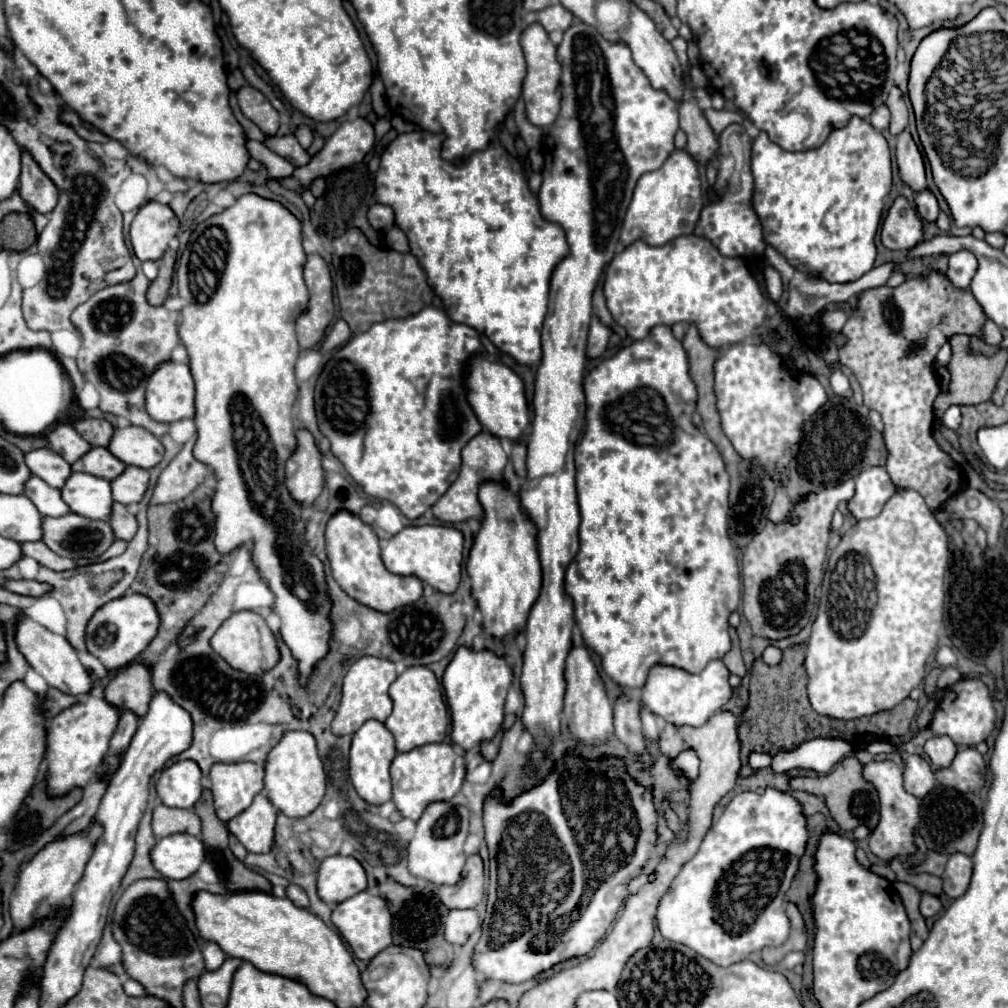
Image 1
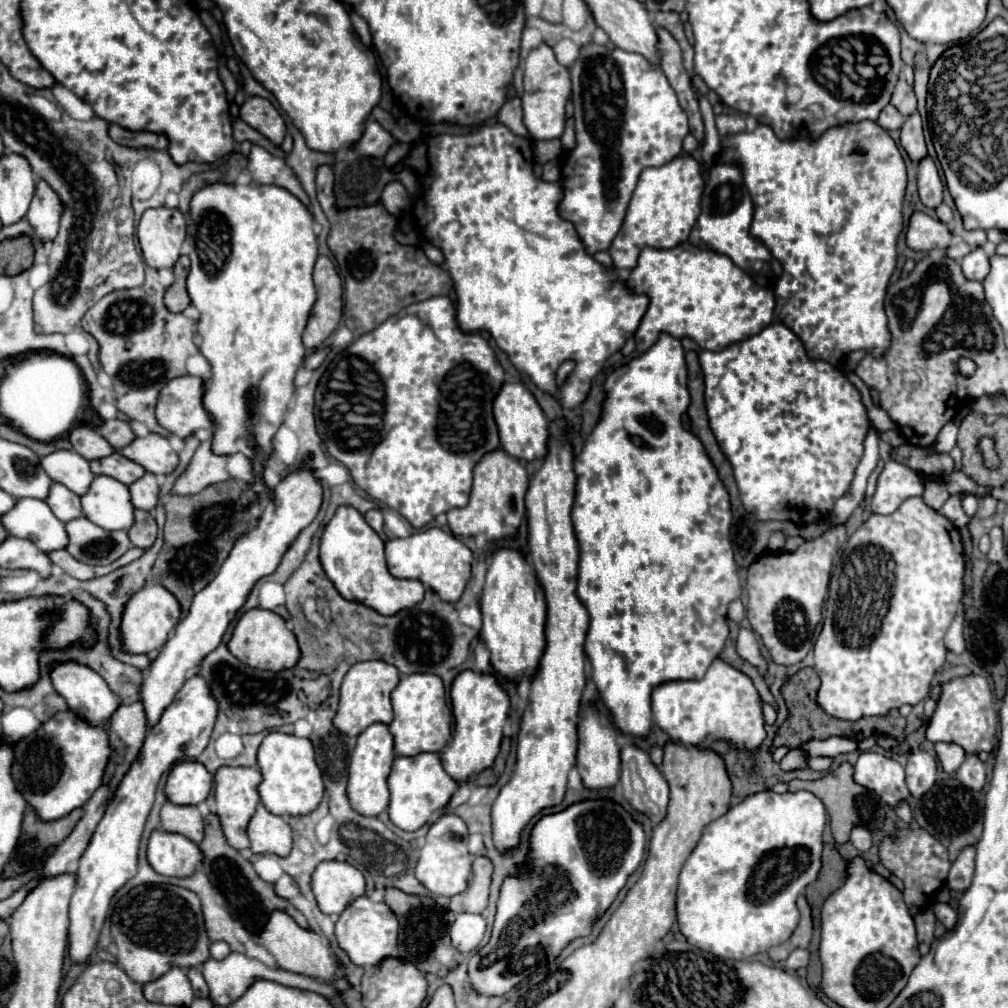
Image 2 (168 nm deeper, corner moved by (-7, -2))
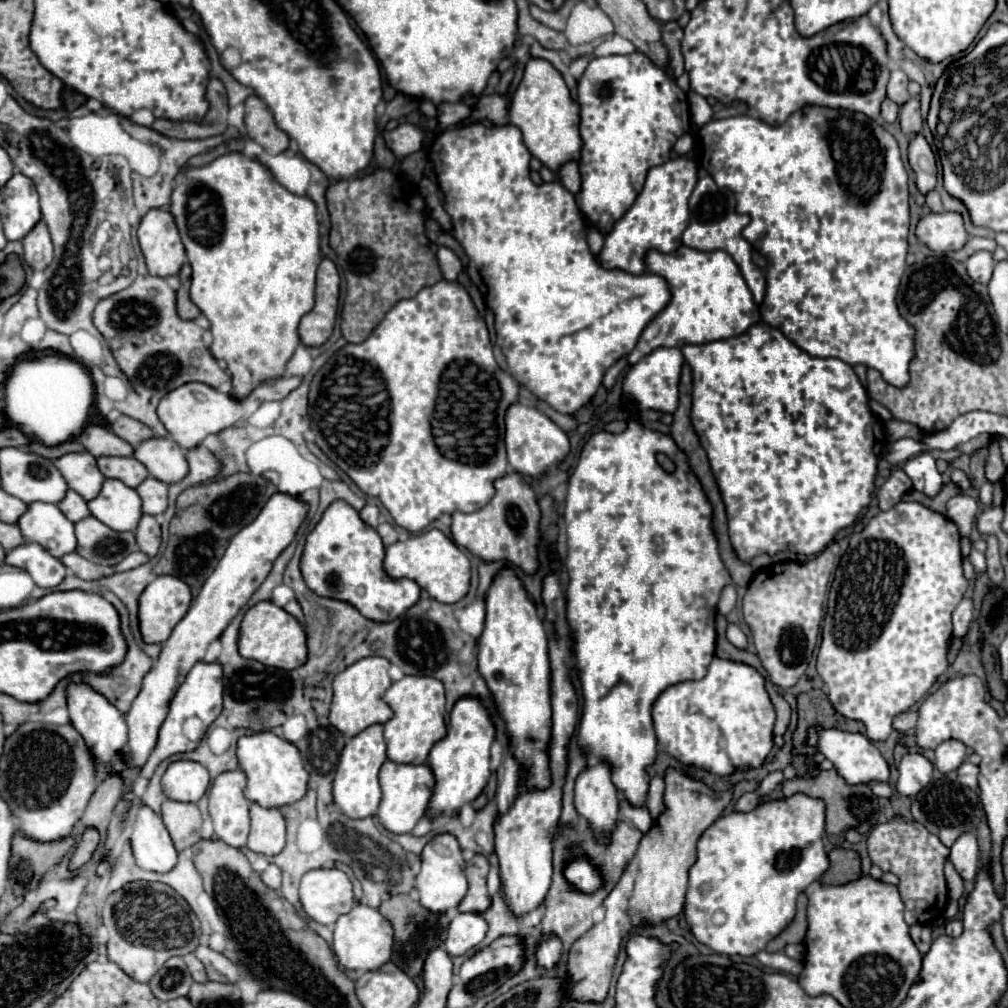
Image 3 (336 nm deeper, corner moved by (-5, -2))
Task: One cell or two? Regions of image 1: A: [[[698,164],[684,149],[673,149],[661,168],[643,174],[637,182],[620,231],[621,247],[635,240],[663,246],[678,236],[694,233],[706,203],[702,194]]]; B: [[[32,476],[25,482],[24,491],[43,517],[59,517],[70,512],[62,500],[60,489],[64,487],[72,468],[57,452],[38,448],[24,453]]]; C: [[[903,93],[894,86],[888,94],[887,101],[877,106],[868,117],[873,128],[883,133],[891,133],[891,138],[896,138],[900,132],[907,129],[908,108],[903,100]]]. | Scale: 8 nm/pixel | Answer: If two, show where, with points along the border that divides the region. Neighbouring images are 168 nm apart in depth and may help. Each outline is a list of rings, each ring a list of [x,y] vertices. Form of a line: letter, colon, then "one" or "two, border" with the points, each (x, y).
A: one
B: two, border (32, 475), (38, 475), (45, 482), (59, 489)
C: two, border (883, 103), (889, 110), (887, 131)

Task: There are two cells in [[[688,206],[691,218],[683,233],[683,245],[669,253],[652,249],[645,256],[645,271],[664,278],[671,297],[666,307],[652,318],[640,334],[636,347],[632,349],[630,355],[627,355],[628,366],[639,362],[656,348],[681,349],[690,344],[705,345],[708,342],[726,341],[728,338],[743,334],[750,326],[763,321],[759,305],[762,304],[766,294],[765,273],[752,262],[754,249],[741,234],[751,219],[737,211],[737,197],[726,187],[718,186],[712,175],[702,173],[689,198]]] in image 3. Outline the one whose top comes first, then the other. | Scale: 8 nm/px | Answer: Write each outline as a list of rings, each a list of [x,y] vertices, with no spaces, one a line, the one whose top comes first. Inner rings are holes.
[[[702,173],[689,198],[688,206],[691,218],[683,233],[683,245],[704,252],[724,250],[730,254],[734,262],[737,262],[742,277],[753,294],[754,302],[757,302],[758,305],[762,304],[766,294],[765,273],[752,262],[754,249],[741,234],[751,219],[746,214],[739,214],[737,211],[737,197],[726,187],[718,186],[712,175]]]
[[[680,245],[669,253],[652,249],[645,256],[645,271],[664,278],[671,297],[666,307],[652,318],[640,334],[636,347],[627,355],[628,366],[639,362],[656,348],[681,349],[690,344],[726,341],[763,321],[759,305],[754,302],[737,262],[724,250],[704,252],[686,245]]]

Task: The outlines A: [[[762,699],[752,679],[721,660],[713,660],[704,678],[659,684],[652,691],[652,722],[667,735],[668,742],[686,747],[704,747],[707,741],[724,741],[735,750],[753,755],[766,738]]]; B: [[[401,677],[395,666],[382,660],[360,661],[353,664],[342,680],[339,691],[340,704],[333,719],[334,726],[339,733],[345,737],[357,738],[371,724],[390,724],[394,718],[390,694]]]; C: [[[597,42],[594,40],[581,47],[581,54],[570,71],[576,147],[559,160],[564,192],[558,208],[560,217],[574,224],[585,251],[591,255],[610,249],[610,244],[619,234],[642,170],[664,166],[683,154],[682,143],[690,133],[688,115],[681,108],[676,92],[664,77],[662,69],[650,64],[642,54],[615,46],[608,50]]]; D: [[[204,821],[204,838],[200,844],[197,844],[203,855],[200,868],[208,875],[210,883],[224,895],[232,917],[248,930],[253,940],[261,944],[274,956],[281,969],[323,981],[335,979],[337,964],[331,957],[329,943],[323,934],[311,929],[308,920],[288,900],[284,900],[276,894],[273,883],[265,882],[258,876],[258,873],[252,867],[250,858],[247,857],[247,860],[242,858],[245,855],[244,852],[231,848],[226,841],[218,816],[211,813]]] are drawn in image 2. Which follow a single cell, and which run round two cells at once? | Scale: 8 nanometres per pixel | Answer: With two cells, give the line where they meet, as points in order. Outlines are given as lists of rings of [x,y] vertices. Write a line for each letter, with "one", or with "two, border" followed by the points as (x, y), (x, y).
A: one
B: one
C: one
D: two, border (310, 929), (299, 925), (285, 911), (276, 909), (267, 918), (263, 928), (251, 935)

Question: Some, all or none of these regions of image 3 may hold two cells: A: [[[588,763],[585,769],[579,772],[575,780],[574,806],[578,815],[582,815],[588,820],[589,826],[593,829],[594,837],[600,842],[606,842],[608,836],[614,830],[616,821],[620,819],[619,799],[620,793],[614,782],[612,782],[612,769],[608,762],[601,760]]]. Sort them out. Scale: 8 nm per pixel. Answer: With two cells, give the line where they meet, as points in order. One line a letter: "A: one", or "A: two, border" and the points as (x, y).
A: one

